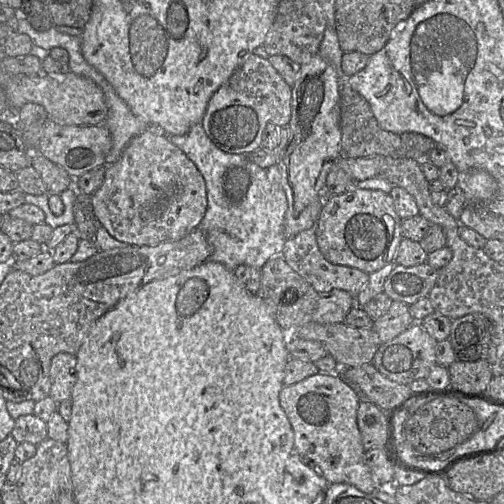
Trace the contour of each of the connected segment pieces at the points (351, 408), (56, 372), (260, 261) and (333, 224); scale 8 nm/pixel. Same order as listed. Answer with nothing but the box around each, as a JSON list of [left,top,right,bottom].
[[279,372,379,494],[49,352,77,403],[167,122,287,271],[315,187,403,274]]

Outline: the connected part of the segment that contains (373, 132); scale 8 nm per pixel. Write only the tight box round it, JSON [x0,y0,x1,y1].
[340,77,436,160]

